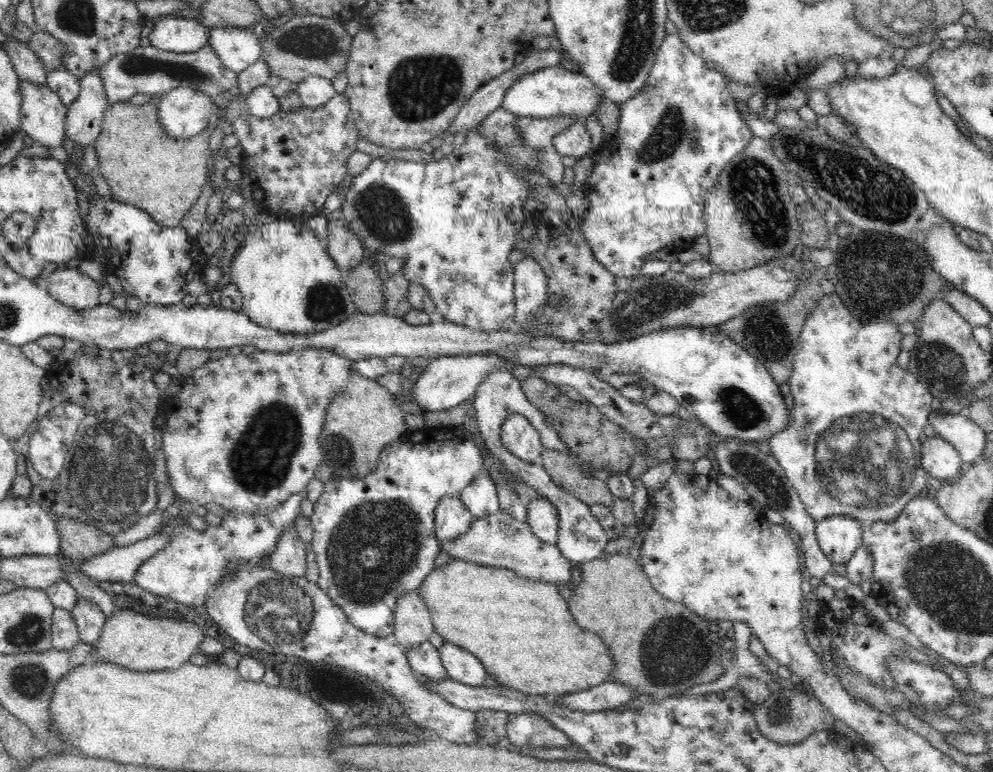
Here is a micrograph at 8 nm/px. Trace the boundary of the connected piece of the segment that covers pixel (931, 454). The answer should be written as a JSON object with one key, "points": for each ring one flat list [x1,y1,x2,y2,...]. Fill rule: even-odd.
{"points":[[938,436,922,443,921,466,932,478,950,482,962,472,963,462,956,447]]}

